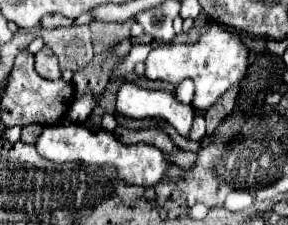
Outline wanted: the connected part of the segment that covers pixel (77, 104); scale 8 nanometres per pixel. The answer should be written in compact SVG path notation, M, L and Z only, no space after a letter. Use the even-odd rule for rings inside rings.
M87 92L83 98L75 100L73 106L71 106L71 110L69 110L69 118L71 118L71 122L85 122L87 116L91 114L93 106L95 106L95 98L93 98L91 92Z

